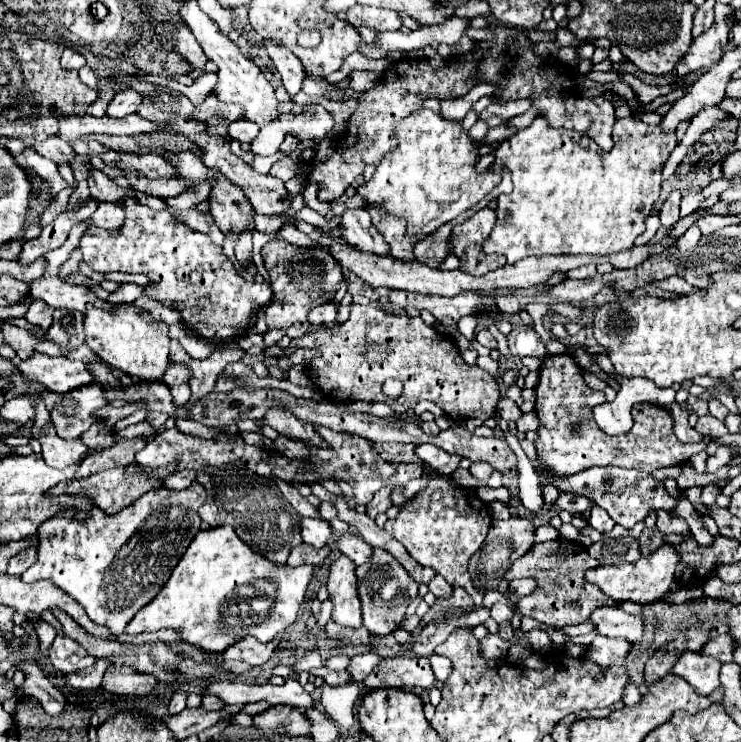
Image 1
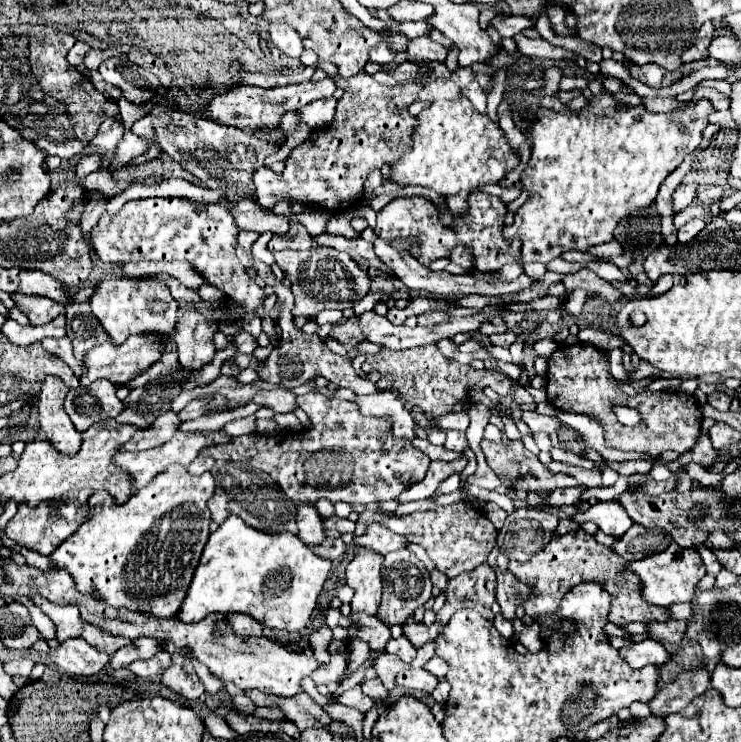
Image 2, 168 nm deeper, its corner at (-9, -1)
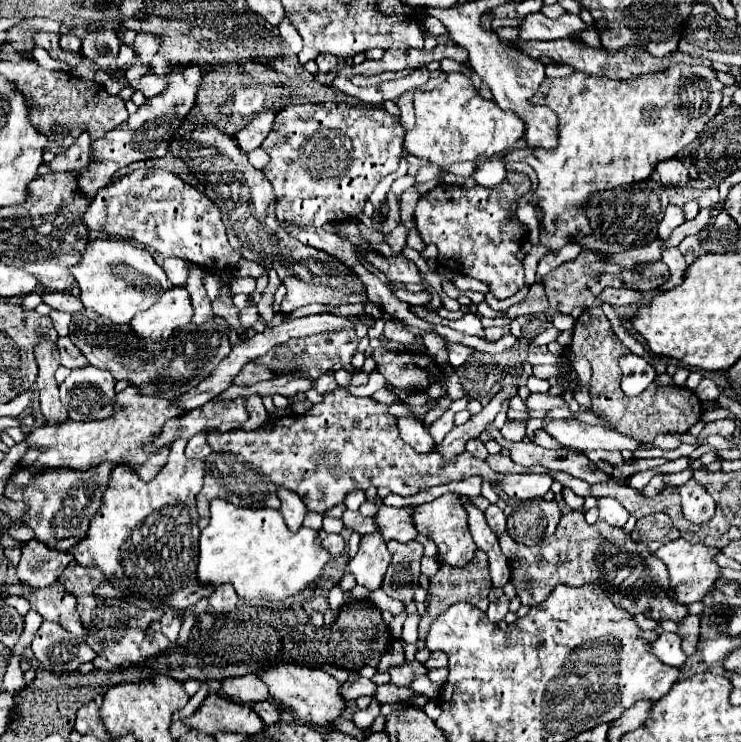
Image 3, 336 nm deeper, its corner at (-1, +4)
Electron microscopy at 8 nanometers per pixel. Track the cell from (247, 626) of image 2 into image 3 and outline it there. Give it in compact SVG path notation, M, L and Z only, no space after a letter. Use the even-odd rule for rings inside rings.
M223 583L223 585L219 585L213 591L213 595L209 597L209 603L211 603L211 611L225 613L225 609L237 607L239 597L237 597L237 593L235 593L235 589L233 589L231 583Z

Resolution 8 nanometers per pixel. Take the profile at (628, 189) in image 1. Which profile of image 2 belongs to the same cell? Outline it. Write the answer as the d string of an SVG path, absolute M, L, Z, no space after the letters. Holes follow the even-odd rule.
M607 92L591 96L591 106L581 112L537 112L529 126L533 144L531 160L521 176L527 200L515 212L513 224L503 228L503 236L523 242L523 262L541 264L551 262L567 250L587 252L591 246L611 242L621 220L649 208L655 202L661 182L699 146L711 110L713 106L707 100L699 100L693 108L679 108L669 114L649 114L643 106L615 112L615 98Z

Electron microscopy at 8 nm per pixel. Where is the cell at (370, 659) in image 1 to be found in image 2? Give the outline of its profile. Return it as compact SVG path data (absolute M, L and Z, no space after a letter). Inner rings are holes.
M383 652L377 656L375 660L375 672L377 672L377 678L383 682L383 686L387 690L393 690L395 688L395 674L401 672L407 664L403 660L399 660L399 656L395 654L389 654L389 652Z

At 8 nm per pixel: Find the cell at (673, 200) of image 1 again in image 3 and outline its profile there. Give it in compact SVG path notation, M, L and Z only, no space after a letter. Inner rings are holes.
M673 157L669 161L663 161L661 165L657 165L655 171L657 171L659 179L661 179L661 185L679 187L679 185L685 185L689 181L687 167L683 165L683 161L679 157Z

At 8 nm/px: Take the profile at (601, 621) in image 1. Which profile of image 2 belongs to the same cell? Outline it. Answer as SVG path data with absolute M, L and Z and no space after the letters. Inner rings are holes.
M665 620L665 622L649 622L647 624L647 636L661 642L669 652L677 650L683 632L685 632L683 620Z

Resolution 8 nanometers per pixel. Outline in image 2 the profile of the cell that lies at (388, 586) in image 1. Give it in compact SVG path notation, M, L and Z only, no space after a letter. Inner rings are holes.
M407 548L395 550L385 556L383 566L381 566L381 578L383 578L383 598L377 610L377 618L387 626L405 624L405 620L413 616L413 612L431 598L431 578L423 562L417 560L417 556Z

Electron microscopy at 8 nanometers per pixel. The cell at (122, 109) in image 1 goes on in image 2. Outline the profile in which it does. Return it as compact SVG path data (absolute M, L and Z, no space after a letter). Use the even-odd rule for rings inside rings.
M105 118L103 124L99 126L99 132L95 136L95 140L89 142L89 150L93 152L113 152L117 148L117 142L123 138L125 134L125 124L123 120L115 120L115 118Z

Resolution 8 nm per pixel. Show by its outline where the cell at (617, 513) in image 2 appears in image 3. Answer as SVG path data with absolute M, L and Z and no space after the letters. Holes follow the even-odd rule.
M601 497L599 499L599 519L607 521L613 527L623 527L629 519L629 511L617 499Z

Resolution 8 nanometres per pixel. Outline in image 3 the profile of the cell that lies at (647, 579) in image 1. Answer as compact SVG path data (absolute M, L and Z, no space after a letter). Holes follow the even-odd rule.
M675 539L655 551L655 555L661 557L661 561L665 561L669 569L669 581L677 601L681 601L683 605L691 605L695 601L701 601L713 589L715 581L721 575L721 567L715 563L717 553L721 553L721 549L707 547L703 543L689 543L685 539Z

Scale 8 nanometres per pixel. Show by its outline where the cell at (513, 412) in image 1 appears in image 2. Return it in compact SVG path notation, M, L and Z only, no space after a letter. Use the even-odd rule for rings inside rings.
M525 410L521 414L521 420L533 430L533 432L545 432L545 434L551 434L551 432L557 432L557 426L561 426L561 422L553 416L541 416L537 412L529 412Z

